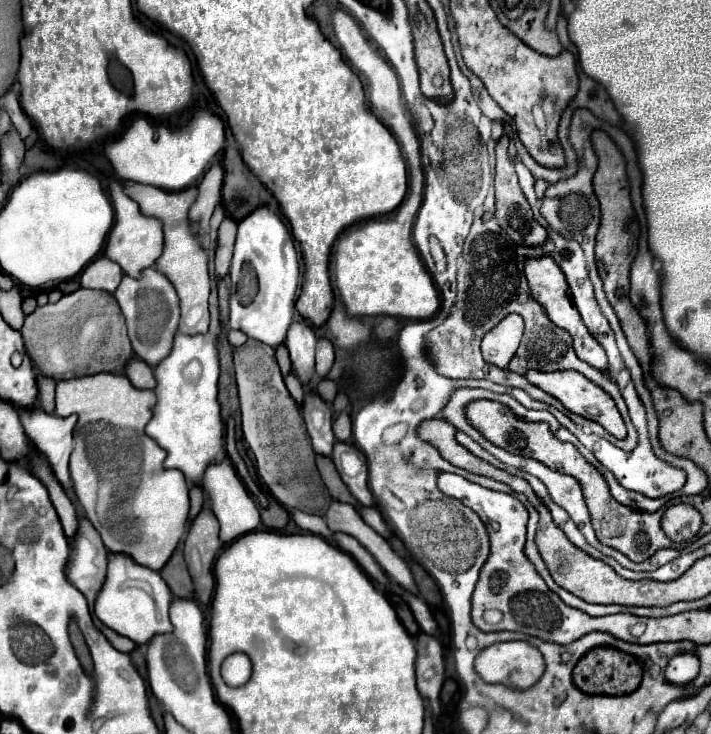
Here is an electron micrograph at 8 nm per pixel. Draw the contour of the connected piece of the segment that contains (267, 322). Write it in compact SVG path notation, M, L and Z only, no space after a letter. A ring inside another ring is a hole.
M264 205L258 207L238 223L238 235L236 235L234 257L230 267L232 293L230 293L228 327L238 329L246 333L250 339L258 339L270 347L284 343L284 333L292 323L292 315L294 315L298 277L300 277L300 265L298 265L298 253L292 235L288 233L286 225L274 211L270 211ZM242 263L250 263L258 277L258 293L248 305L242 305L236 297L236 285L242 275Z

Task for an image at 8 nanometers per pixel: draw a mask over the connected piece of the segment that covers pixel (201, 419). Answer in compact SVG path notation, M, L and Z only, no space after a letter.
M176 333L170 355L164 357L152 371L154 371L154 379L156 379L156 387L154 387L156 405L152 407L154 417L146 425L146 435L156 439L158 445L168 451L164 467L180 469L190 483L198 483L200 485L202 483L200 479L204 475L206 465L212 463L212 461L220 461L222 453L224 453L224 449L222 449L224 425L222 425L222 417L220 417L220 405L216 401L216 395L218 395L218 373L220 373L216 345L206 335Z

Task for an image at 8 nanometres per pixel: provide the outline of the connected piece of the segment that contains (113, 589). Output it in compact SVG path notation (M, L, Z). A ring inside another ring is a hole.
M108 553L108 573L94 603L96 617L116 633L132 639L134 643L148 643L156 633L172 631L168 619L168 605L172 593L158 571L140 567L126 553Z

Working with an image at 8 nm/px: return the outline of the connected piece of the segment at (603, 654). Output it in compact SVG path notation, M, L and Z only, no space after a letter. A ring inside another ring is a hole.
M602 645L602 647L590 649L576 663L572 679L578 689L582 689L584 693L590 693L590 695L624 695L624 693L632 693L640 685L642 665L638 663L638 659L634 655L628 655L614 647Z

